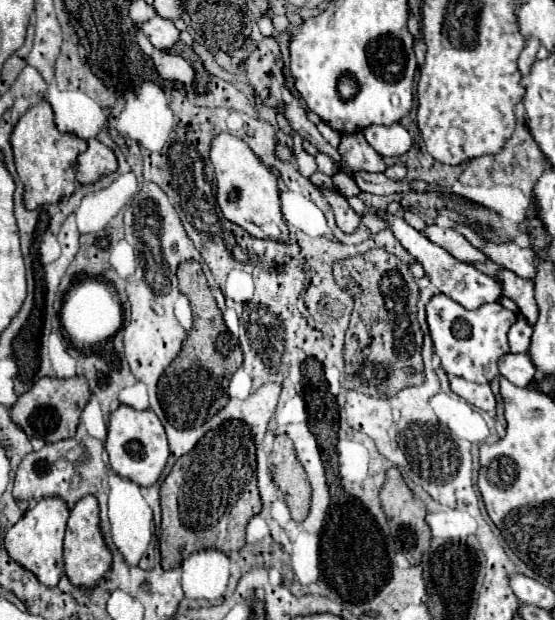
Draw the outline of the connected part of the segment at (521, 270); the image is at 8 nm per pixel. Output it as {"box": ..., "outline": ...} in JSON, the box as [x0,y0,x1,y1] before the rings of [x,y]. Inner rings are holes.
{"box":[454,223,534,279],"outline":[[[454,223],[454,229],[460,231],[474,247],[478,247],[482,253],[486,253],[494,263],[504,265],[506,269],[514,271],[518,277],[522,279],[530,279],[530,275],[534,275],[534,251],[528,249],[520,249],[514,243],[506,243],[506,245],[492,245],[490,241],[482,241],[472,229]]]}

